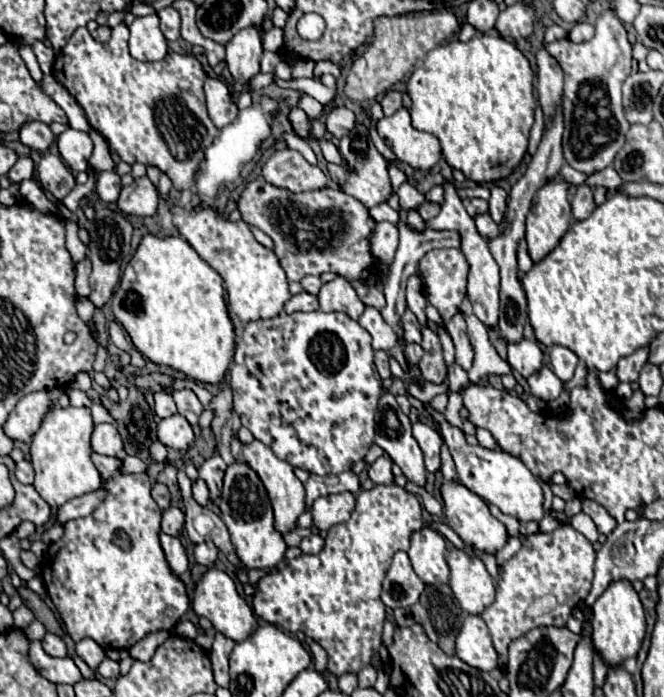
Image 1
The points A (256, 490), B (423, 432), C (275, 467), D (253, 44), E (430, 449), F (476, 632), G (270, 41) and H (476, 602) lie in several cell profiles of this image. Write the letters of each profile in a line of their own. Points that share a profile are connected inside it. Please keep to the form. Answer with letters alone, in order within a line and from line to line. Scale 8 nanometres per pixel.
A
B E
C
D
F
G
H

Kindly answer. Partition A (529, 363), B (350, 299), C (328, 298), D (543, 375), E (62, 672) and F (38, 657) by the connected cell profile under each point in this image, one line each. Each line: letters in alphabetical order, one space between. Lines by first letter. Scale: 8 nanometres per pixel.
A
B C
D
E F

